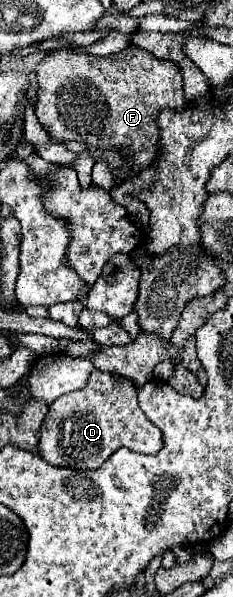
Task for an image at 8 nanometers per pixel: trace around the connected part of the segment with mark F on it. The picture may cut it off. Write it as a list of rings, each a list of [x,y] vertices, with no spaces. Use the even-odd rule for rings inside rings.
[[[127,44],[121,52],[109,54],[109,56],[93,56],[87,52],[67,52],[59,50],[53,56],[47,56],[37,66],[37,104],[35,114],[43,130],[49,134],[53,142],[79,142],[85,144],[89,150],[115,150],[123,152],[127,150],[127,164],[133,172],[141,172],[151,166],[151,162],[157,156],[161,132],[157,124],[157,116],[161,108],[171,108],[175,112],[183,110],[183,104],[187,104],[183,96],[183,76],[175,62],[171,60],[159,60],[151,52]]]

